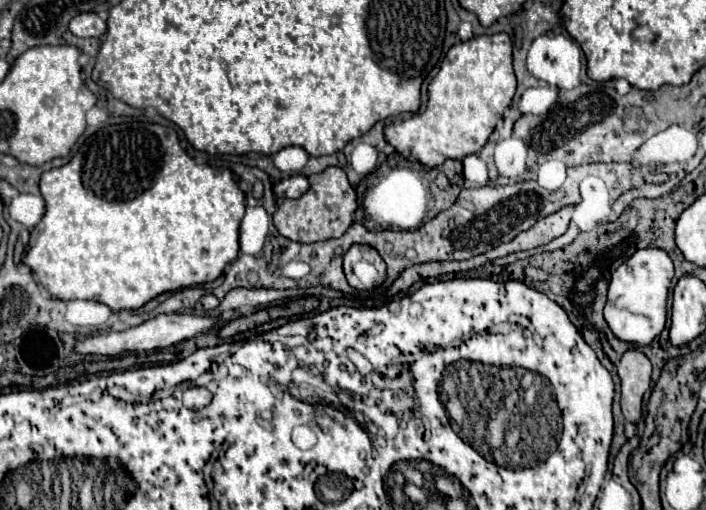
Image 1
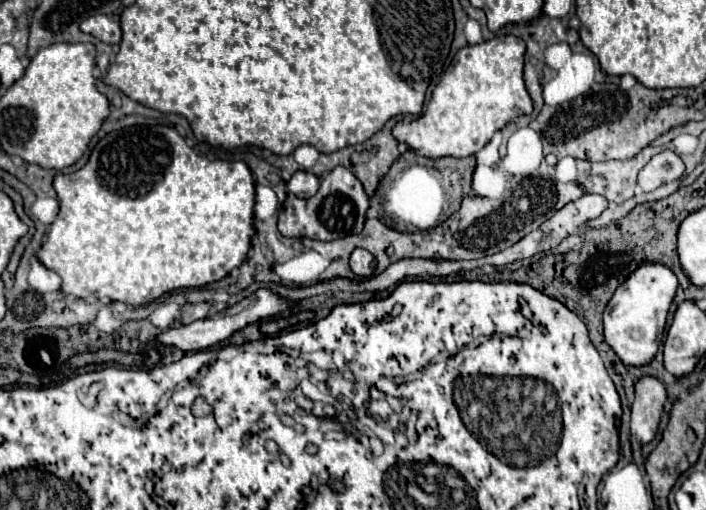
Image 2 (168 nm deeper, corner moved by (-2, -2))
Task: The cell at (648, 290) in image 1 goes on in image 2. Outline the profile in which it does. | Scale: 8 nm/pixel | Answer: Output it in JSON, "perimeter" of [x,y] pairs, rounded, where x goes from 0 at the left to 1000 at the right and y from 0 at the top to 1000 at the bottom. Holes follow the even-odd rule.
{"perimeter":[[[907,520],[870,575],[856,614],[856,669],[884,716],[918,716],[938,673],[943,622],[960,567],[958,539],[943,520]]]}

